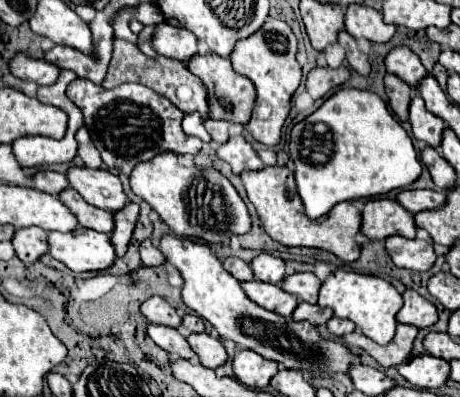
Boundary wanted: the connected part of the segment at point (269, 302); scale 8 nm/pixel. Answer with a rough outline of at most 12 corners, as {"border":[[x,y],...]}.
{"border":[[242,281],[256,305],[286,319],[298,305],[296,295],[278,285]]}

